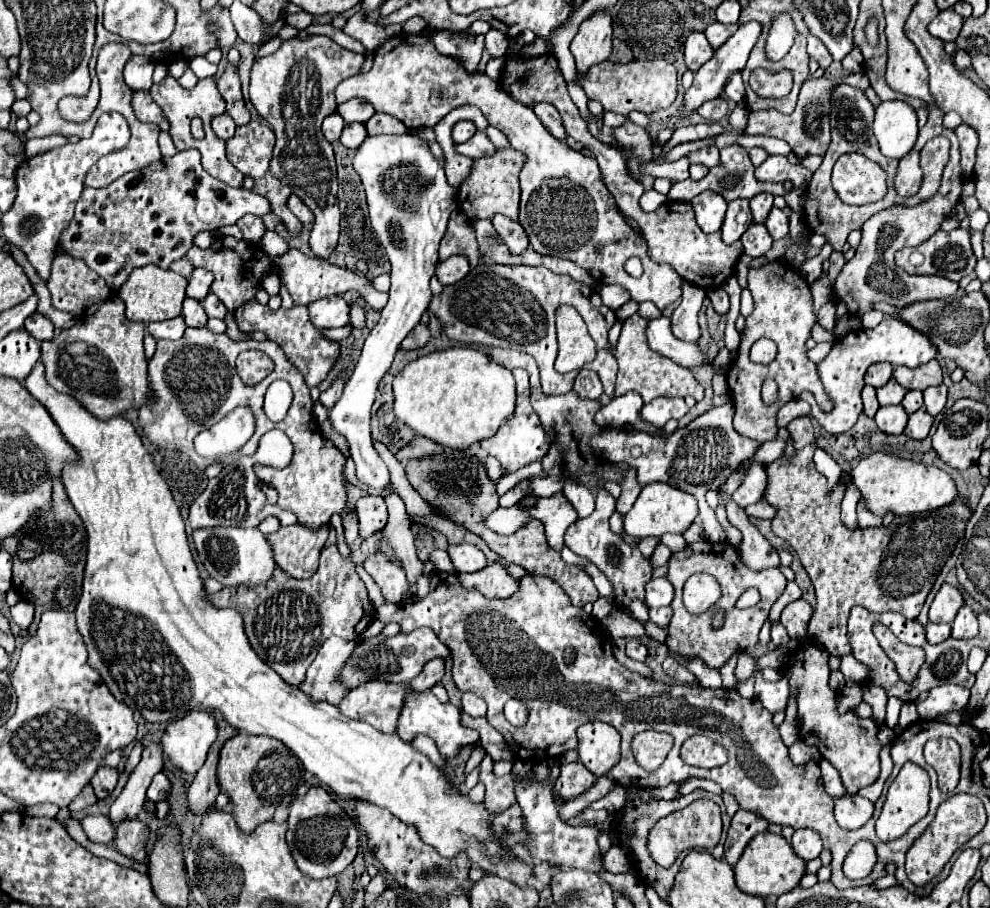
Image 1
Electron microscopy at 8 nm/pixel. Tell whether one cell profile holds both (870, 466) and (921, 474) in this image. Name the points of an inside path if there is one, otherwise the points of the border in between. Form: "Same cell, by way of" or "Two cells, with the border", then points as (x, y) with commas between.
Same cell, by way of (895, 482)

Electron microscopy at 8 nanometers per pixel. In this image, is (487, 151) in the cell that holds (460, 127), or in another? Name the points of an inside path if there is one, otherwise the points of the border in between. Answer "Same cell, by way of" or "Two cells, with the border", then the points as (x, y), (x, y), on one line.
Two cells, with the border (455, 144), (465, 143), (465, 141), (471, 139), (471, 137), (473, 137), (473, 135), (475, 135), (475, 133), (478, 130)

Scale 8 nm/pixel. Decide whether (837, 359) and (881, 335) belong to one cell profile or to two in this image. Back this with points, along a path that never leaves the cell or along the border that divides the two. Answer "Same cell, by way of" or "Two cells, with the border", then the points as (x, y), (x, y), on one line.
Same cell, by way of (860, 352)

